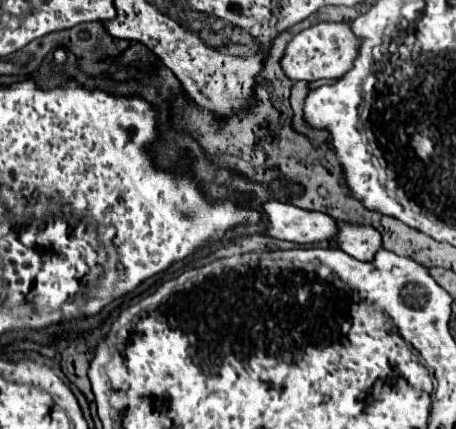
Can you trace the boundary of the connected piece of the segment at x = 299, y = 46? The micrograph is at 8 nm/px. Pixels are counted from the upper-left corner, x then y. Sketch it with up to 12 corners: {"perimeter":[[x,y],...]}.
{"perimeter":[[318,22],[292,38],[292,80],[340,78],[360,42],[348,22]]}

